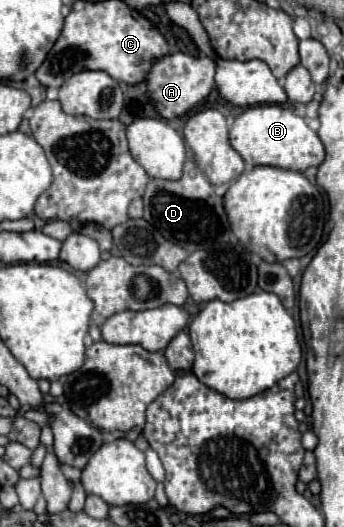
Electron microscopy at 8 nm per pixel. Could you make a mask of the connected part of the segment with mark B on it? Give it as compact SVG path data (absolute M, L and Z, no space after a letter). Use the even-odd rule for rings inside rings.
M256 105L236 117L230 129L230 143L250 165L278 165L282 169L306 171L324 161L324 145L320 137L306 125L304 117L296 115L288 105Z

